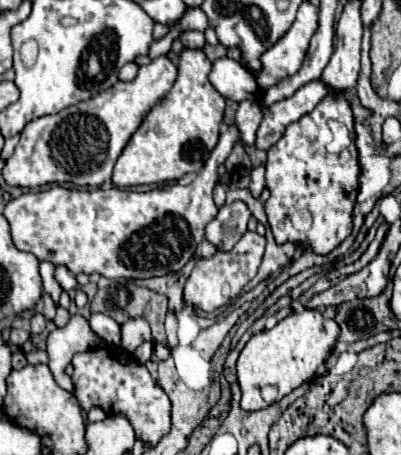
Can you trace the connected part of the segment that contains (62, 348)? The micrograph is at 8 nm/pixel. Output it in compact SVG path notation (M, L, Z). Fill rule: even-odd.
M81 314L71 316L69 324L63 328L55 328L49 338L47 338L47 354L49 354L49 368L57 380L57 384L73 394L73 384L71 378L63 372L65 366L71 362L71 358L77 352L91 350L95 346L105 346L105 340L97 336L87 318Z

